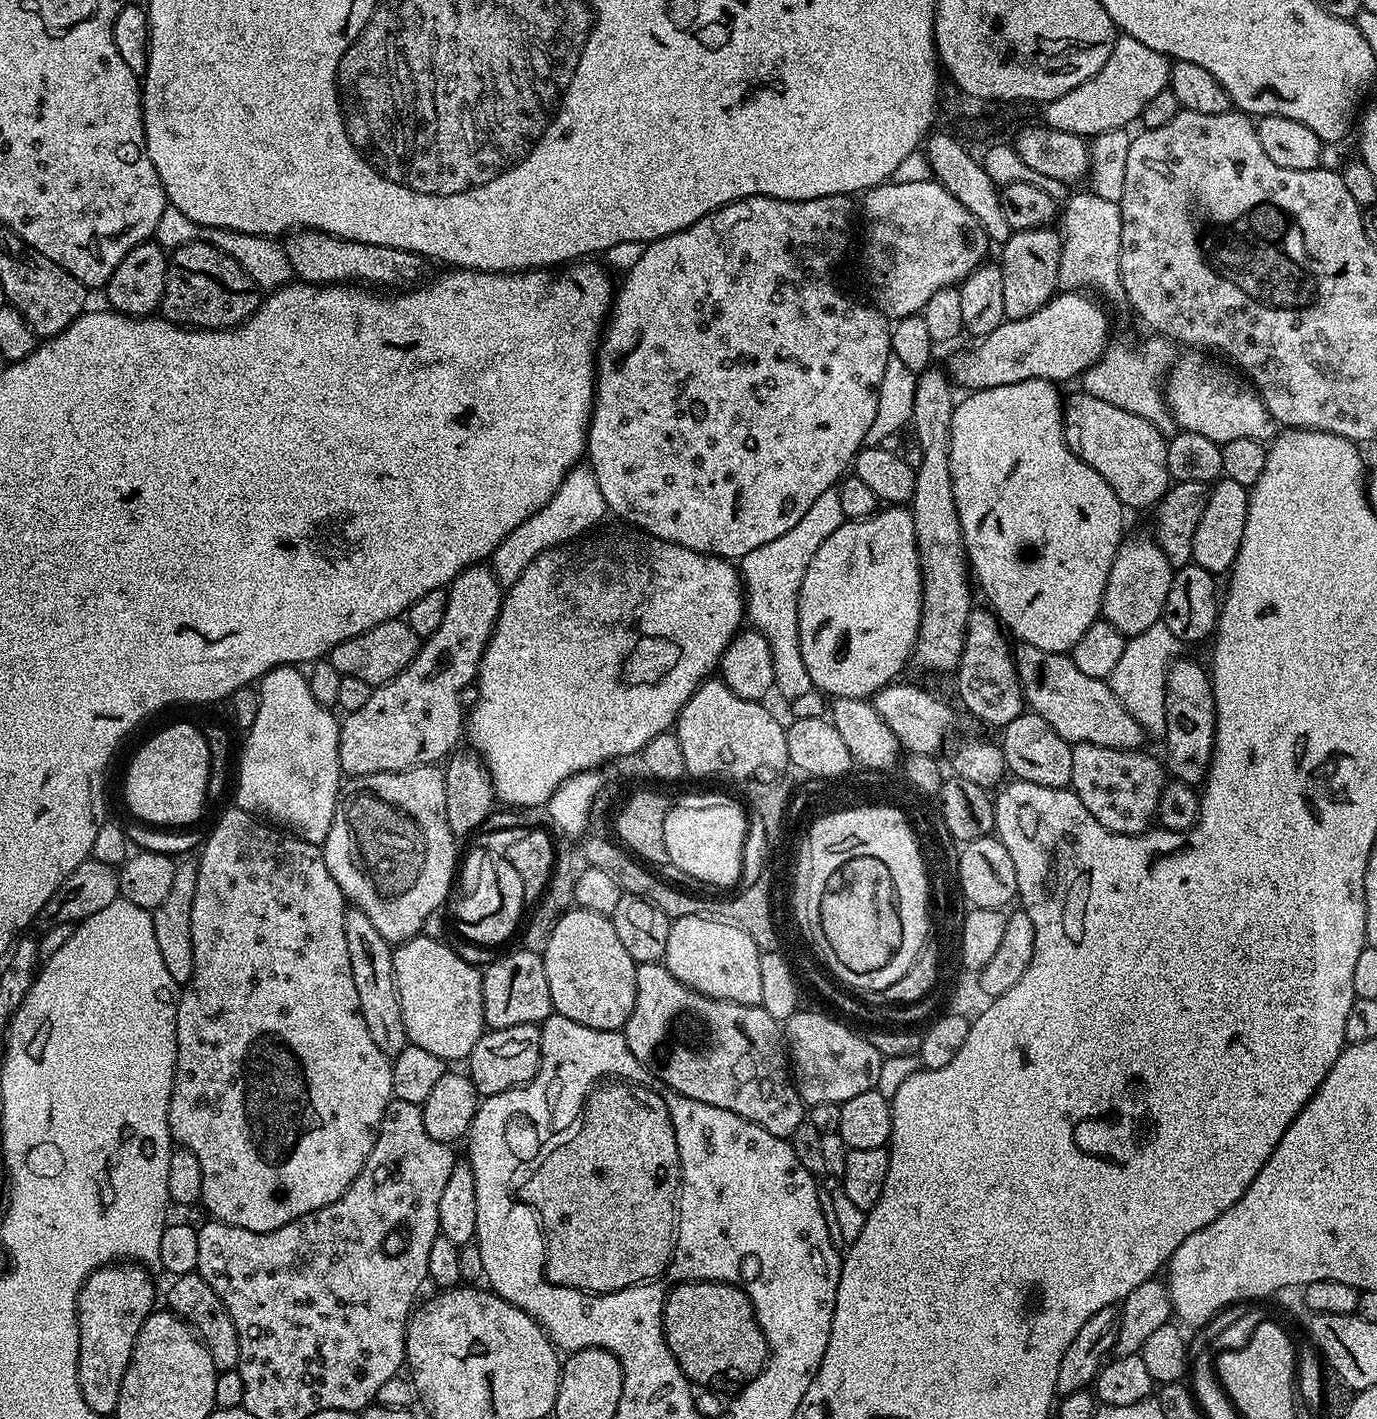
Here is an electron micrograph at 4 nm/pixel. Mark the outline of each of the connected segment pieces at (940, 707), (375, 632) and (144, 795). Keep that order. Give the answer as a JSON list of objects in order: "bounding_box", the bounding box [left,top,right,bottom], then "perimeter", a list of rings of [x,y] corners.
[{"bounding_box":[870,682,956,756],"perimeter":[[[893,682],[881,688],[870,702],[876,707],[876,712],[894,730],[894,736],[898,738],[901,749],[909,753],[917,752],[931,756],[938,753],[948,736],[948,731],[956,724],[956,712],[947,708],[940,700],[935,700],[924,688],[916,684],[900,684]]]},{"bounding_box":[327,618,421,686],"perimeter":[[[400,618],[387,620],[338,646],[327,655],[327,660],[338,670],[341,676],[362,678],[362,682],[379,686],[390,682],[420,653],[421,637],[410,630],[410,626]]]},{"bounding_box":[124,724,210,826],"perimeter":[[[172,724],[169,728],[164,728],[161,732],[156,732],[140,749],[136,752],[136,757],[128,764],[128,773],[124,776],[124,800],[128,803],[128,808],[137,816],[137,821],[148,826],[192,826],[192,823],[204,812],[204,804],[209,803],[208,798],[208,775],[210,774],[210,750],[204,737],[203,731],[192,724]]]}]

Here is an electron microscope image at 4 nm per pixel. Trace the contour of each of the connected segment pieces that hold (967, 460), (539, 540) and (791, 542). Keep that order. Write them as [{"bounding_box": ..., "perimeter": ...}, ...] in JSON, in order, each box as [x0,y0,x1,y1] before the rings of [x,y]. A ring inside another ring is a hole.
[{"bounding_box":[949,380,1126,654],"perimeter":[[[1027,380],[1027,381],[1026,381],[1026,382],[1014,382],[1014,383],[1013,383],[1013,384],[1011,384],[1011,385],[1010,385],[1010,386],[994,386],[994,387],[993,387],[993,388],[978,388],[978,389],[975,389],[975,390],[972,390],[972,391],[969,391],[969,392],[968,392],[968,393],[967,393],[967,395],[965,395],[965,396],[968,396],[968,397],[966,397],[966,398],[965,398],[965,400],[964,400],[964,401],[962,401],[962,399],[961,399],[961,400],[960,400],[960,401],[959,401],[959,403],[957,403],[957,404],[956,404],[956,405],[955,405],[955,408],[954,408],[954,410],[953,410],[953,418],[952,418],[952,425],[951,425],[951,426],[950,426],[950,464],[949,464],[949,466],[950,466],[950,478],[951,478],[951,479],[952,479],[952,485],[953,485],[953,486],[954,486],[954,506],[955,506],[955,507],[956,507],[956,509],[957,509],[957,510],[958,510],[958,522],[959,522],[959,523],[960,523],[960,534],[961,534],[961,536],[963,536],[963,537],[964,537],[964,546],[965,546],[965,549],[966,549],[966,560],[967,560],[967,563],[968,563],[968,564],[969,564],[969,565],[970,565],[970,572],[971,572],[971,575],[972,575],[972,576],[973,576],[973,577],[974,577],[974,580],[975,580],[975,583],[976,583],[976,584],[977,584],[977,585],[978,585],[978,588],[979,588],[979,584],[978,584],[978,583],[980,583],[980,588],[981,588],[981,590],[982,590],[982,591],[984,591],[984,596],[985,596],[985,598],[986,598],[986,599],[988,599],[988,600],[989,600],[989,602],[988,602],[988,601],[987,601],[987,603],[988,603],[988,604],[989,604],[989,605],[990,605],[990,608],[991,608],[991,611],[993,611],[993,612],[995,612],[995,613],[996,613],[996,615],[997,615],[997,617],[998,617],[998,619],[999,619],[999,621],[1000,621],[1000,623],[1001,623],[1001,625],[1003,625],[1003,627],[1004,627],[1004,628],[1005,628],[1005,629],[1007,629],[1007,631],[1008,631],[1008,632],[1009,632],[1009,633],[1011,633],[1011,635],[1012,635],[1012,636],[1013,636],[1013,637],[1015,637],[1015,636],[1014,636],[1014,635],[1016,635],[1016,636],[1017,636],[1017,637],[1016,637],[1016,638],[1015,638],[1015,639],[1016,639],[1016,640],[1017,640],[1017,641],[1020,641],[1020,642],[1023,642],[1023,643],[1025,643],[1025,644],[1029,644],[1029,645],[1030,645],[1030,646],[1038,646],[1038,650],[1046,650],[1046,651],[1047,651],[1047,652],[1063,652],[1063,653],[1065,653],[1065,654],[1068,654],[1068,653],[1071,653],[1071,650],[1072,650],[1072,648],[1073,648],[1073,646],[1074,646],[1074,645],[1075,645],[1075,644],[1076,644],[1076,643],[1077,643],[1077,642],[1078,642],[1078,638],[1082,638],[1082,634],[1086,634],[1086,630],[1090,630],[1090,626],[1091,626],[1091,625],[1092,625],[1092,624],[1093,624],[1093,622],[1094,622],[1094,621],[1095,621],[1095,620],[1098,620],[1098,619],[1101,619],[1101,616],[1102,616],[1102,613],[1101,613],[1101,611],[1100,611],[1100,607],[1101,607],[1101,606],[1102,606],[1102,598],[1103,598],[1103,597],[1104,597],[1104,591],[1105,591],[1105,590],[1106,590],[1106,582],[1107,582],[1107,581],[1108,581],[1108,579],[1109,579],[1109,578],[1110,578],[1110,566],[1114,566],[1114,558],[1115,558],[1115,557],[1116,557],[1116,555],[1117,555],[1117,554],[1118,554],[1118,550],[1119,550],[1119,549],[1120,549],[1120,542],[1121,542],[1121,540],[1123,540],[1123,539],[1124,539],[1124,537],[1125,537],[1125,535],[1126,535],[1126,529],[1124,529],[1124,515],[1126,515],[1126,509],[1125,509],[1125,507],[1124,507],[1124,505],[1123,505],[1123,504],[1121,504],[1121,503],[1120,503],[1120,499],[1119,499],[1119,498],[1118,498],[1118,494],[1114,494],[1114,490],[1110,490],[1110,486],[1109,486],[1109,485],[1108,485],[1108,483],[1107,483],[1107,482],[1106,482],[1106,478],[1102,478],[1102,474],[1098,474],[1098,470],[1094,470],[1094,469],[1093,469],[1093,468],[1091,468],[1091,467],[1090,467],[1090,466],[1086,466],[1086,462],[1082,462],[1082,461],[1081,461],[1081,460],[1080,460],[1080,459],[1078,459],[1078,457],[1077,457],[1077,456],[1076,456],[1076,454],[1075,454],[1075,451],[1073,451],[1073,449],[1072,449],[1072,448],[1071,448],[1071,447],[1070,447],[1070,440],[1069,440],[1069,437],[1068,437],[1068,436],[1067,436],[1067,435],[1066,435],[1066,429],[1065,429],[1065,427],[1064,427],[1064,409],[1063,409],[1063,407],[1062,407],[1062,396],[1059,396],[1059,394],[1058,394],[1058,393],[1056,393],[1056,388],[1057,388],[1057,385],[1056,385],[1056,384],[1055,384],[1055,383],[1053,383],[1053,381],[1051,381],[1051,380]]]},{"bounding_box":[490,466,607,589],"perimeter":[[[577,466],[568,472],[561,482],[554,498],[534,513],[530,518],[522,522],[518,529],[512,530],[492,552],[490,567],[500,582],[503,589],[521,577],[522,571],[548,548],[559,547],[572,541],[598,523],[607,515],[607,504],[602,497],[602,490],[598,487],[597,476],[593,474],[591,467]]]},{"bounding_box":[738,488,845,702],"perimeter":[[[836,488],[818,494],[814,506],[802,514],[802,519],[790,526],[786,534],[774,538],[774,542],[766,542],[766,546],[758,546],[758,550],[750,550],[750,554],[741,556],[738,571],[746,589],[746,616],[751,627],[763,634],[772,648],[774,658],[775,691],[785,696],[790,702],[802,694],[813,691],[810,673],[806,670],[806,662],[802,660],[802,646],[798,634],[798,598],[802,578],[806,578],[806,570],[818,554],[818,546],[842,526],[845,517],[842,510],[840,493]]]}]

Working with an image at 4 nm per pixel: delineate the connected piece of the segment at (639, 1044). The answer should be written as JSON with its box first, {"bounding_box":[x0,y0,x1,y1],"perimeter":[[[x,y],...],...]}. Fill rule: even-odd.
{"bounding_box":[622,963,806,1138],"perimeter":[[[663,963],[636,965],[634,1010],[624,1024],[622,1040],[630,1056],[645,1064],[665,1084],[665,1089],[706,1102],[706,1106],[730,1110],[770,1130],[770,1134],[791,1138],[806,1118],[806,1105],[790,1075],[790,1057],[781,1025],[759,1004],[715,1000],[695,992],[687,984],[678,982]]]}

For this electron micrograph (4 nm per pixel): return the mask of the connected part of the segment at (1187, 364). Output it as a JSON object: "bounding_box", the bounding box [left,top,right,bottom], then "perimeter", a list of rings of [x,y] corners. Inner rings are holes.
{"bounding_box":[1166,350,1276,446],"perimeter":[[[1188,350],[1185,353],[1185,356],[1175,357],[1166,380],[1167,405],[1183,431],[1206,434],[1206,438],[1221,446],[1234,442],[1234,438],[1254,438],[1261,442],[1276,439],[1276,420],[1251,383],[1241,379],[1227,363],[1207,360],[1203,351]]]}

